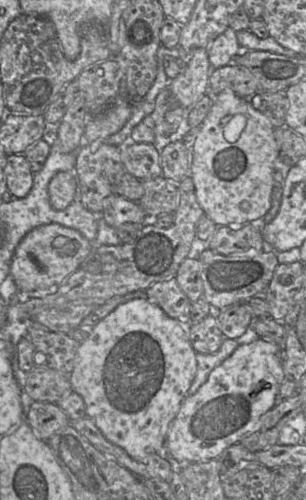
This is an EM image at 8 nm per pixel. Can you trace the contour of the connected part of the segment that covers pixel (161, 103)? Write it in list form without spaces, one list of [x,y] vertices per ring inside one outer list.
[[[166,87],[157,95],[151,116],[155,123],[153,145],[161,151],[170,143],[169,137],[177,131],[182,121],[187,120],[187,110],[178,103],[170,89]]]

